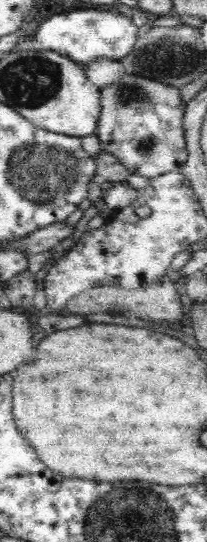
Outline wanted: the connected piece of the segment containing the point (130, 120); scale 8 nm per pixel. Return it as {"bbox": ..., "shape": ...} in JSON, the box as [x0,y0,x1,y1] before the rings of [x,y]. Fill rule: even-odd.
{"bbox":[97,72,187,179],"shape":[[[125,72],[111,86],[100,90],[102,111],[97,137],[103,150],[113,154],[131,175],[150,179],[178,171],[187,162],[187,142],[182,124],[186,106],[181,101],[179,88]]]}

